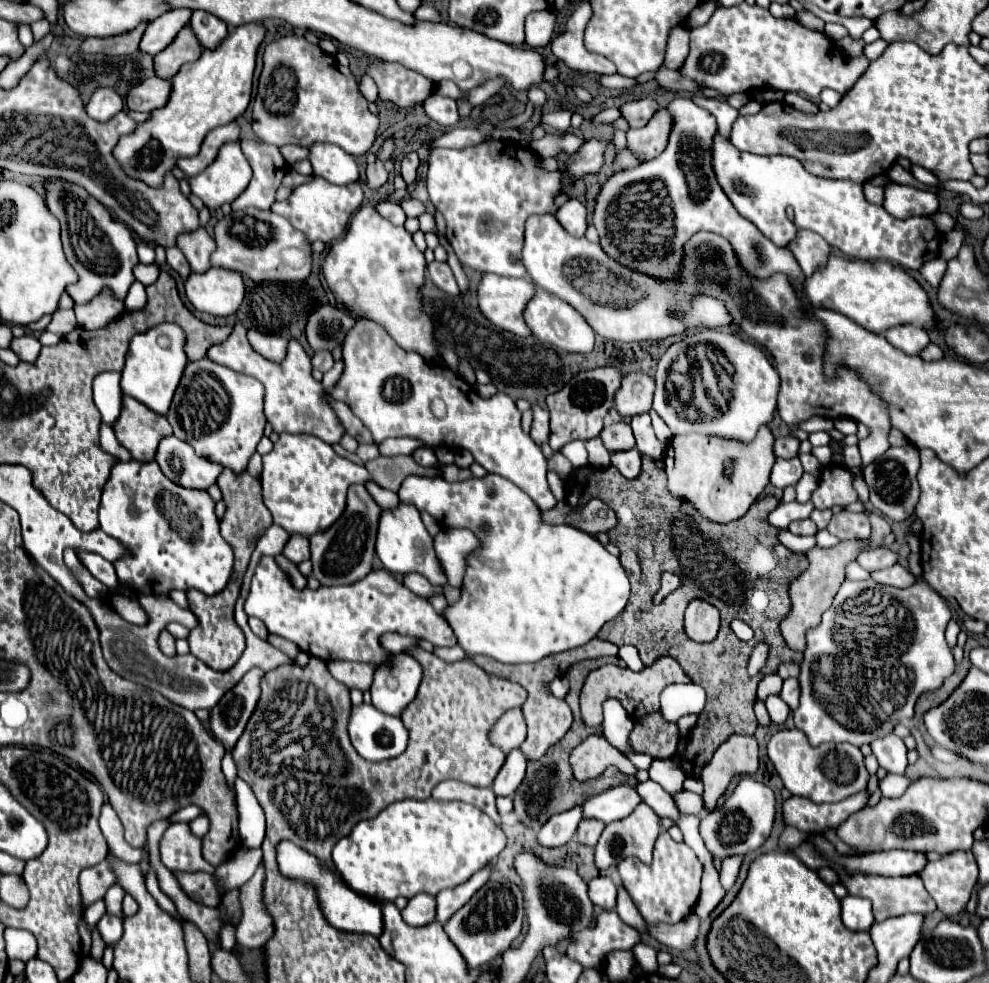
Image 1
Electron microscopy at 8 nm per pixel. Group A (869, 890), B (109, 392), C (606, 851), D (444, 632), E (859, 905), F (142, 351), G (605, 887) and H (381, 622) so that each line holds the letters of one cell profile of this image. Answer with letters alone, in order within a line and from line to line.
A
B
C
D H
E
F
G

